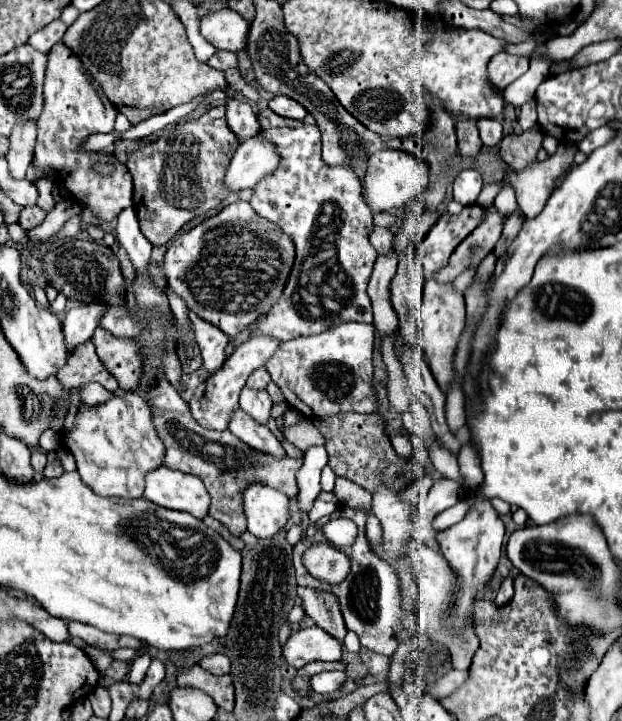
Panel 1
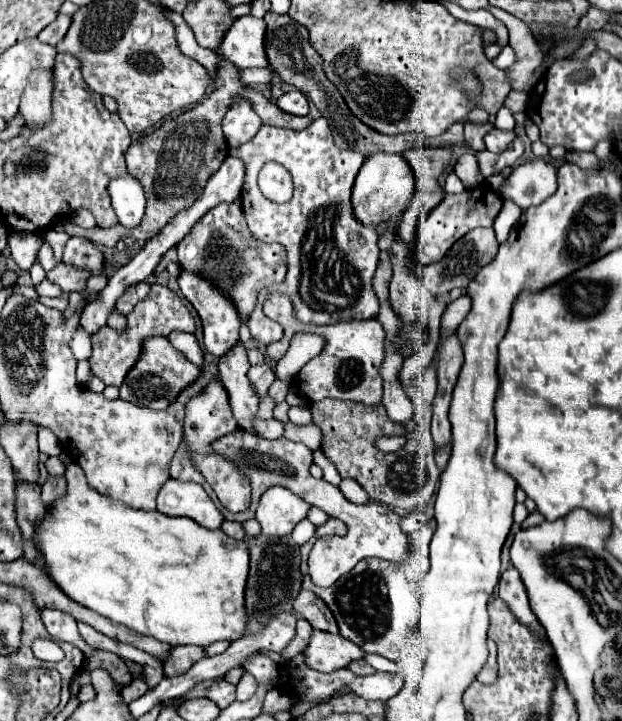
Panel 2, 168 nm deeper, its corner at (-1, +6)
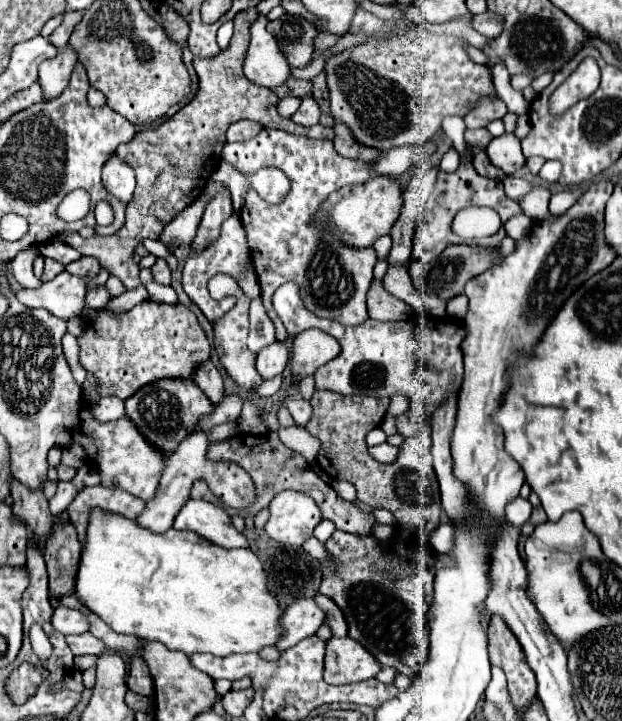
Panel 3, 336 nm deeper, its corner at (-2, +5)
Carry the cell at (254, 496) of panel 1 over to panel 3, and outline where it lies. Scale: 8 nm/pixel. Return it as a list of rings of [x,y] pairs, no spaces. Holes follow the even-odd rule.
[[[296,490],[276,494],[268,508],[270,520],[264,530],[272,540],[290,546],[300,546],[308,536],[312,536],[314,526],[322,518],[316,502],[308,494]]]

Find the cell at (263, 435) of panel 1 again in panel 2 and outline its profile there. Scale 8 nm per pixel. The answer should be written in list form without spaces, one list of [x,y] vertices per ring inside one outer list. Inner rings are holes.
[[[239,341],[237,345],[233,345],[229,353],[225,353],[225,357],[219,359],[221,383],[225,385],[225,391],[229,393],[229,403],[237,419],[237,425],[245,431],[253,431],[253,419],[259,405],[257,391],[247,379],[249,367],[251,365],[247,361],[245,347]]]

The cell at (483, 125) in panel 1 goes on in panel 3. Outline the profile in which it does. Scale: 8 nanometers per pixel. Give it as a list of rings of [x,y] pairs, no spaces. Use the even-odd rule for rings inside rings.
[[[514,132],[492,138],[490,144],[486,146],[486,154],[488,154],[490,162],[496,168],[500,168],[504,174],[514,174],[526,162],[522,148],[520,148],[520,140]]]

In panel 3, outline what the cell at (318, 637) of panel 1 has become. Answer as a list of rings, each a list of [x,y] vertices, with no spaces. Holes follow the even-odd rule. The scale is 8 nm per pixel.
[[[330,638],[326,642],[324,680],[328,684],[352,684],[374,678],[380,666],[378,660],[352,638]]]

